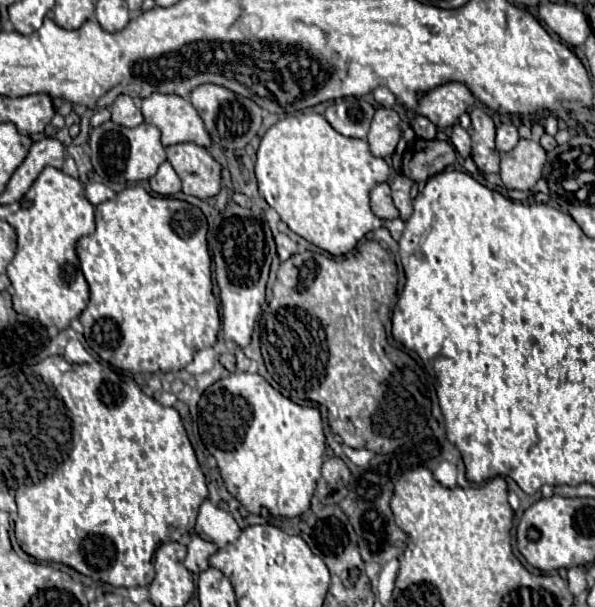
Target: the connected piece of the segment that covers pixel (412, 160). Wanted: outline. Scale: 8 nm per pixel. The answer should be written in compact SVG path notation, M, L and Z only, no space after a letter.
M415 138L403 155L403 175L413 181L427 181L455 161L455 149L447 141Z

